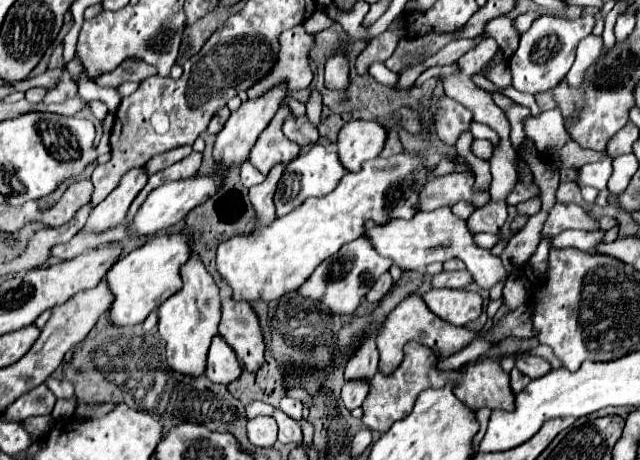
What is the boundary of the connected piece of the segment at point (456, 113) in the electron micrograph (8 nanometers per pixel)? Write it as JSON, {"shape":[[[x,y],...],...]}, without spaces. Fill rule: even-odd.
{"shape":[[[447,96],[441,98],[439,104],[431,102],[431,112],[435,116],[437,134],[445,144],[455,144],[459,134],[463,130],[469,130],[469,124],[473,120],[467,108],[463,108],[461,104],[457,104],[455,100]]]}

